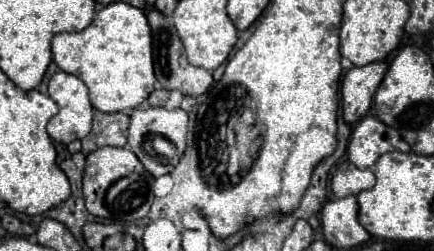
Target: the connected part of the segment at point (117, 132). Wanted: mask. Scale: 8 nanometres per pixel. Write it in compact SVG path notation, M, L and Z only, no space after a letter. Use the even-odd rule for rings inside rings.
M95 111L93 115L93 129L81 141L81 153L89 155L93 149L103 145L123 145L127 143L127 127L129 117L125 113L101 113Z

